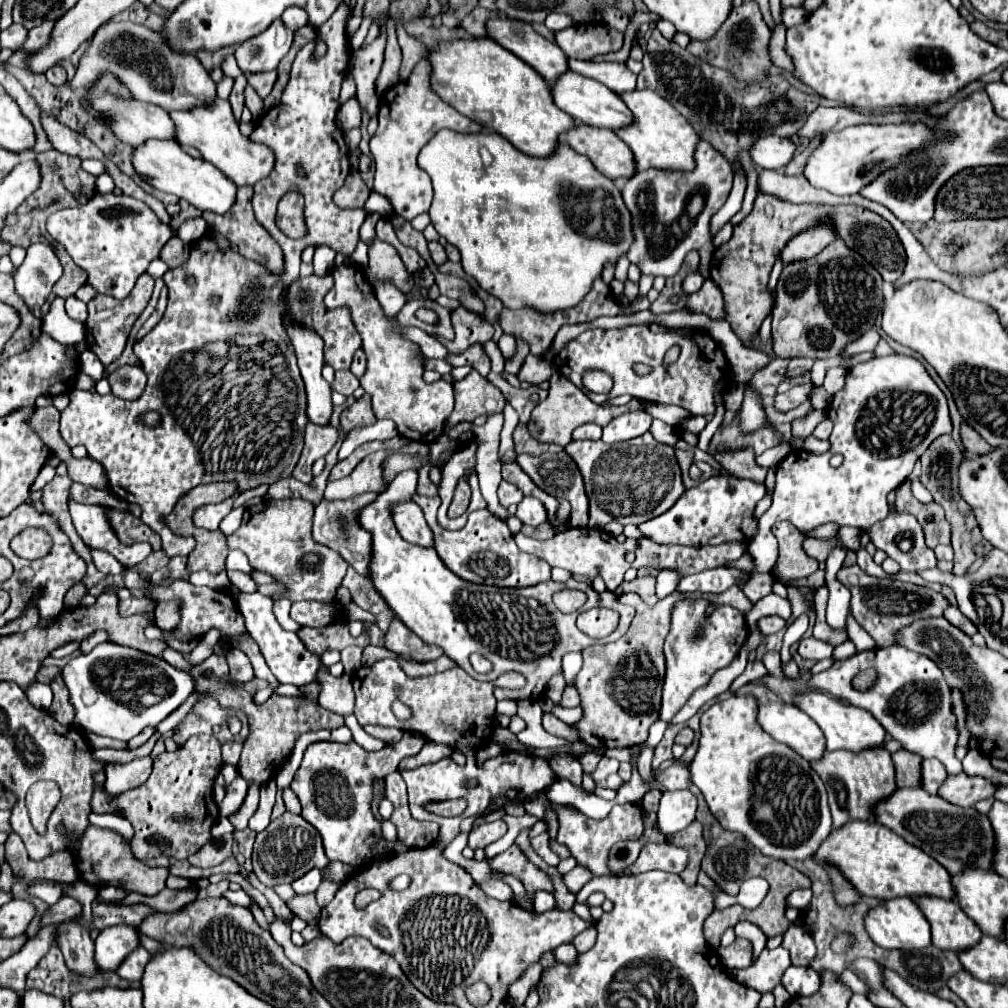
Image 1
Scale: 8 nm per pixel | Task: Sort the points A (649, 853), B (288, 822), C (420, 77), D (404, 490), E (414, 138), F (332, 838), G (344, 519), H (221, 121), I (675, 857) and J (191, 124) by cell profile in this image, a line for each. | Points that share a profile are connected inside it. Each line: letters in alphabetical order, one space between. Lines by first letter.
A I
B
C E
D
F
G
H J

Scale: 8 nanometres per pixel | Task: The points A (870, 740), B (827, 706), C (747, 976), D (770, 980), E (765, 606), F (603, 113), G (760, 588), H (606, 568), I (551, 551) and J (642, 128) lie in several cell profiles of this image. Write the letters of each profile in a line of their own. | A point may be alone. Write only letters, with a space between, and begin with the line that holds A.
A B
C D
E
F
G
H I
J

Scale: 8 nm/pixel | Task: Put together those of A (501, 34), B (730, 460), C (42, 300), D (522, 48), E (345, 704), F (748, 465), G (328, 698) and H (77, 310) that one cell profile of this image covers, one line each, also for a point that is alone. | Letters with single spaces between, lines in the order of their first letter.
A D
B F
C
E G
H

